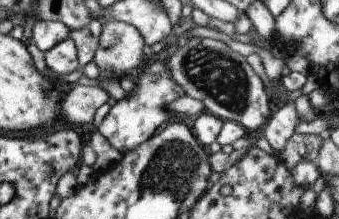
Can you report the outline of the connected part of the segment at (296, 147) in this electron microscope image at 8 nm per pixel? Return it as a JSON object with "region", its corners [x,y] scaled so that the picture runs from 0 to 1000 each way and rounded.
{"region":[[[867,607],[850,626],[844,662],[832,671],[823,708],[814,717],[844,772],[855,776],[879,735],[920,735],[932,740],[932,717],[950,635],[941,616],[894,616]]]}

